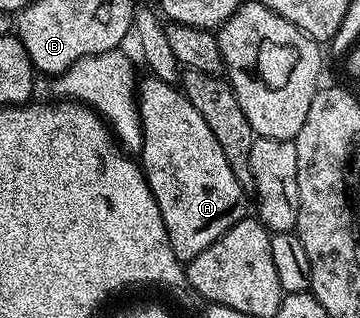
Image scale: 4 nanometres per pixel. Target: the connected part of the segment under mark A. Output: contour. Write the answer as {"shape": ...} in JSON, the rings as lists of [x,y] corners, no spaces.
{"shape":[[[146,75],[146,78],[141,78],[136,92],[138,114],[142,120],[142,174],[160,207],[172,251],[179,261],[189,263],[196,255],[200,255],[200,251],[212,247],[212,243],[216,243],[216,239],[220,239],[224,231],[228,231],[236,222],[247,216],[247,190],[236,179],[236,175],[232,175],[232,167],[228,167],[228,159],[224,159],[224,151],[220,151],[216,135],[212,135],[208,123],[204,123],[204,115],[200,115],[196,107],[192,107],[192,103],[177,84]]]}

